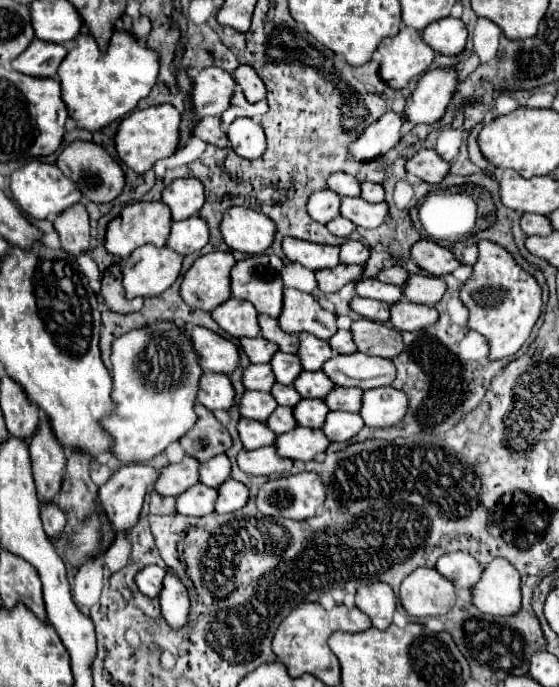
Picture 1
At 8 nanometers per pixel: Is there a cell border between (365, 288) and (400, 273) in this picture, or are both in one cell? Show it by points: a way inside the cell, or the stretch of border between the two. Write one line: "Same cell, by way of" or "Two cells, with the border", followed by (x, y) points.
Two cells, with the border (375, 278), (380, 282), (385, 282), (386, 284), (393, 284), (394, 286), (402, 287)

